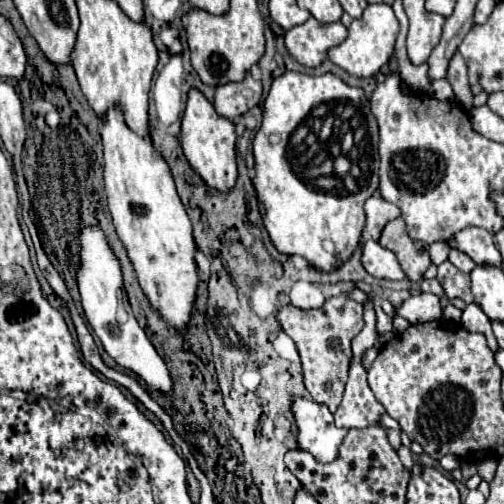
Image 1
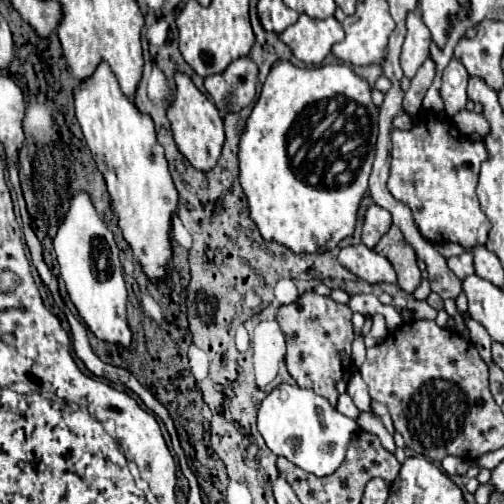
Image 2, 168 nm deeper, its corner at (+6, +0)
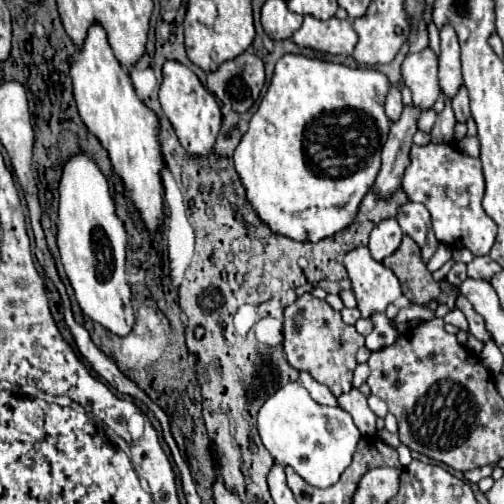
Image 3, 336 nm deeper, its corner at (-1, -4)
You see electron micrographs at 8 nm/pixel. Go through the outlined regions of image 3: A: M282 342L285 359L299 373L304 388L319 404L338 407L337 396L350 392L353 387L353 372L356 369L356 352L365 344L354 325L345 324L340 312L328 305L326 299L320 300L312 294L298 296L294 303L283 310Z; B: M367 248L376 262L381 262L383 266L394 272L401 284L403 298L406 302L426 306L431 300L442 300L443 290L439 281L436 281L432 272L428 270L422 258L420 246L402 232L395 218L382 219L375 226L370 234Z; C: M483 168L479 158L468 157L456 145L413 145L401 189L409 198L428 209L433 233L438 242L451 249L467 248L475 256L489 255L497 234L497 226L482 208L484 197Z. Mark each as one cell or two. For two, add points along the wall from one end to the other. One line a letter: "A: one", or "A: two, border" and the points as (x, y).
A: two, border (298, 371), (300, 369), (307, 371), (336, 396)
B: two, border (405, 235), (398, 247), (381, 262)
C: one

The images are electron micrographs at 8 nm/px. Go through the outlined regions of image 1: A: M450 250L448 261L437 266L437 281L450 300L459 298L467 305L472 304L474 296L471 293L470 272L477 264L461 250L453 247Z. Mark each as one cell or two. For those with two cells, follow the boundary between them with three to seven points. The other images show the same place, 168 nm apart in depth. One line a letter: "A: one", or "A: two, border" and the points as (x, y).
A: two, border (447, 261), (450, 261), (462, 271), (469, 273)

